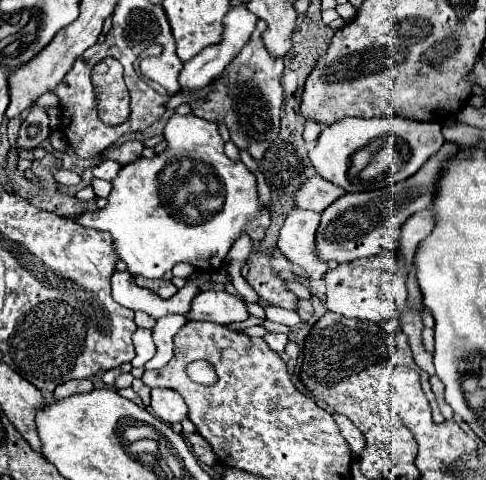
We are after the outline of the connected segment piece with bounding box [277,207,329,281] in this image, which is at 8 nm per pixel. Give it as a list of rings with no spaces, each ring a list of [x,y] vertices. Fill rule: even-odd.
[[[295,207],[287,219],[285,219],[285,225],[281,227],[281,233],[279,233],[279,241],[277,241],[277,247],[279,251],[295,265],[299,265],[305,273],[307,273],[307,279],[323,279],[325,273],[327,273],[327,261],[319,259],[317,257],[317,251],[315,251],[315,231],[319,227],[319,215],[315,211],[305,211],[305,209],[299,209]]]

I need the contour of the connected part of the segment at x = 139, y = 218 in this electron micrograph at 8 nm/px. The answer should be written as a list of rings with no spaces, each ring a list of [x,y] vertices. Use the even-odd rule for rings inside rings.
[[[175,113],[175,117],[171,117],[171,119],[167,121],[165,131],[163,131],[163,137],[165,137],[165,141],[167,141],[167,149],[165,149],[163,153],[159,153],[157,157],[153,157],[153,159],[143,159],[143,157],[141,157],[141,159],[137,159],[135,163],[129,163],[129,165],[121,167],[119,175],[113,179],[113,189],[111,189],[111,193],[109,193],[109,197],[107,197],[107,207],[96,211],[84,212],[81,217],[77,217],[77,223],[81,223],[83,227],[97,229],[97,231],[109,231],[109,233],[113,235],[115,249],[117,249],[119,257],[127,263],[127,269],[129,269],[131,275],[141,275],[141,277],[149,277],[149,279],[159,279],[159,277],[163,277],[163,273],[171,271],[171,267],[173,267],[175,263],[179,263],[179,261],[189,263],[189,265],[197,267],[199,271],[213,273],[213,271],[217,271],[217,269],[223,267],[223,261],[225,261],[229,249],[233,247],[233,243],[235,243],[243,233],[249,235],[253,243],[261,243],[261,241],[265,239],[265,231],[267,231],[269,225],[271,225],[271,213],[269,213],[269,209],[259,201],[255,175],[251,175],[251,171],[249,171],[241,161],[231,161],[231,159],[223,153],[223,139],[221,139],[221,135],[219,135],[215,123],[205,121],[205,119],[201,121],[201,117],[197,117],[197,115],[193,115],[193,113],[191,113],[191,115],[177,115],[177,113]],[[205,211],[209,211],[209,213],[215,211],[215,221],[209,221],[211,215],[207,215],[207,219],[205,219],[205,217],[203,217]]]

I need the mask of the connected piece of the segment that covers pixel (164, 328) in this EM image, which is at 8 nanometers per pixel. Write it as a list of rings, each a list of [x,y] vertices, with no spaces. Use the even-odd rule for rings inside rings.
[[[167,315],[157,319],[153,327],[153,341],[157,345],[157,355],[145,365],[145,369],[161,369],[173,357],[173,337],[187,323],[183,315]]]

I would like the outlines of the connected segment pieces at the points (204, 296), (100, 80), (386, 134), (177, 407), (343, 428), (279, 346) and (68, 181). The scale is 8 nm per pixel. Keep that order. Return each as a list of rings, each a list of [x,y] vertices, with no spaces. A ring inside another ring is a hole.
[[[201,291],[191,305],[191,311],[187,313],[187,319],[199,319],[199,321],[215,321],[221,325],[229,323],[241,323],[247,321],[249,309],[245,301],[237,295],[231,295],[227,291]]]
[[[103,59],[93,67],[91,79],[97,91],[97,111],[107,125],[125,123],[129,109],[129,91],[123,83],[123,65],[117,59]]]
[[[399,115],[371,117],[371,119],[347,117],[347,119],[341,119],[339,123],[331,123],[329,127],[323,129],[317,147],[309,151],[309,159],[321,177],[325,177],[327,181],[353,193],[353,191],[367,191],[373,187],[385,187],[393,179],[403,181],[403,179],[411,177],[413,173],[417,173],[421,169],[421,165],[431,155],[435,155],[441,149],[443,143],[445,143],[445,139],[441,135],[441,125],[437,121],[415,121],[415,119],[405,119]],[[369,145],[379,145],[381,149],[391,147],[395,151],[395,157],[377,179],[357,181],[355,177],[349,175],[351,173],[351,157],[355,151],[369,147]],[[381,181],[383,181],[383,185],[381,185]]]
[[[151,389],[151,409],[165,423],[187,419],[187,405],[183,397],[173,389]]]
[[[333,413],[333,419],[335,419],[335,423],[337,423],[337,427],[339,427],[341,435],[343,435],[343,439],[347,441],[347,445],[349,445],[349,449],[351,449],[351,455],[359,453],[359,451],[363,449],[363,445],[365,445],[363,433],[361,433],[347,417],[343,417],[343,415],[339,415],[339,413]]]
[[[267,333],[263,339],[267,341],[267,345],[269,345],[275,353],[283,353],[283,349],[285,349],[285,345],[287,345],[287,341],[289,341],[285,333]]]
[[[53,167],[51,173],[53,173],[55,181],[57,181],[59,185],[65,185],[65,187],[79,185],[79,181],[81,181],[81,175],[79,175],[79,173],[69,171],[69,169],[63,169],[63,167]]]

